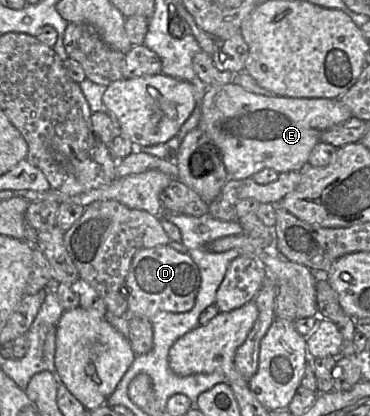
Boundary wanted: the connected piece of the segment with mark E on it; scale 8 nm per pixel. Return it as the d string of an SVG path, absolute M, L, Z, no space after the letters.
M229 82L207 88L199 127L219 149L228 180L242 180L264 168L278 173L303 170L320 134L350 117L351 110L339 99L265 96Z

